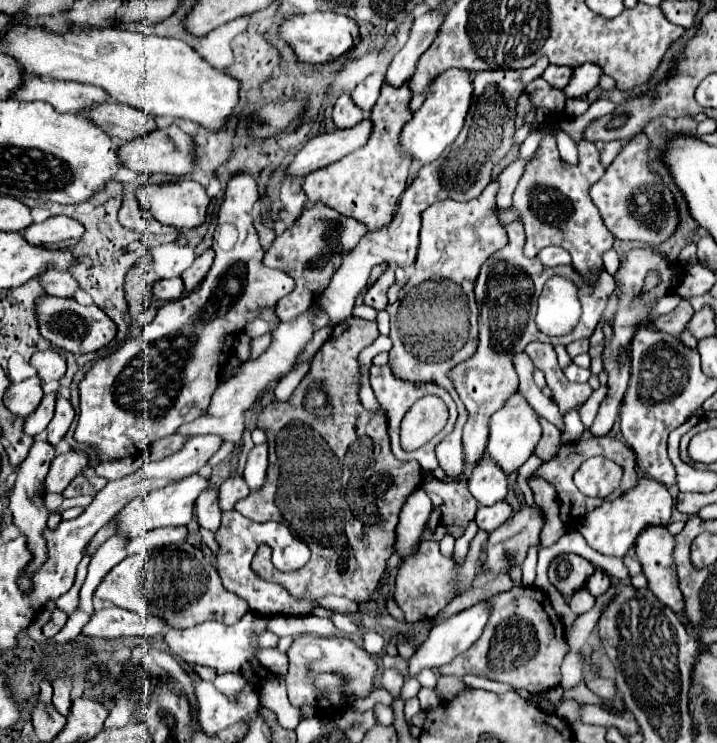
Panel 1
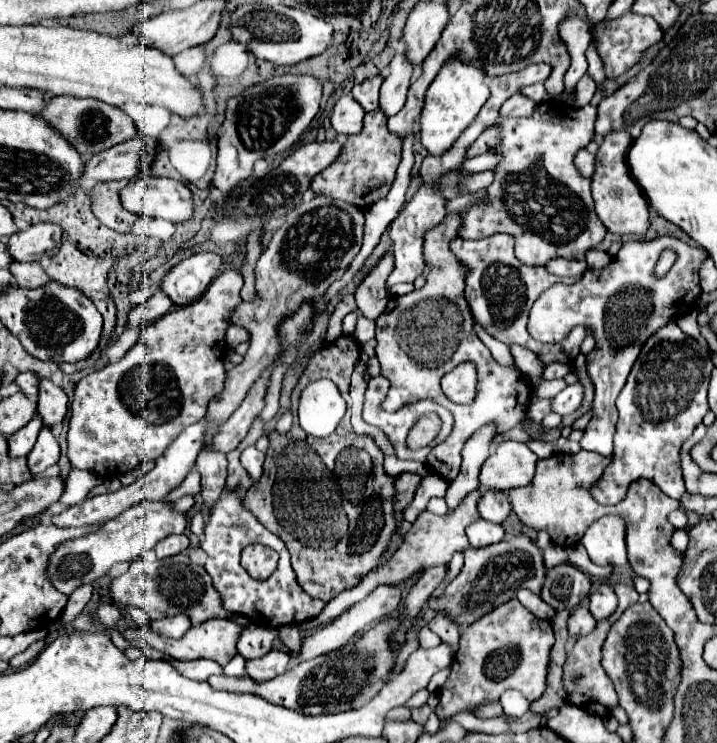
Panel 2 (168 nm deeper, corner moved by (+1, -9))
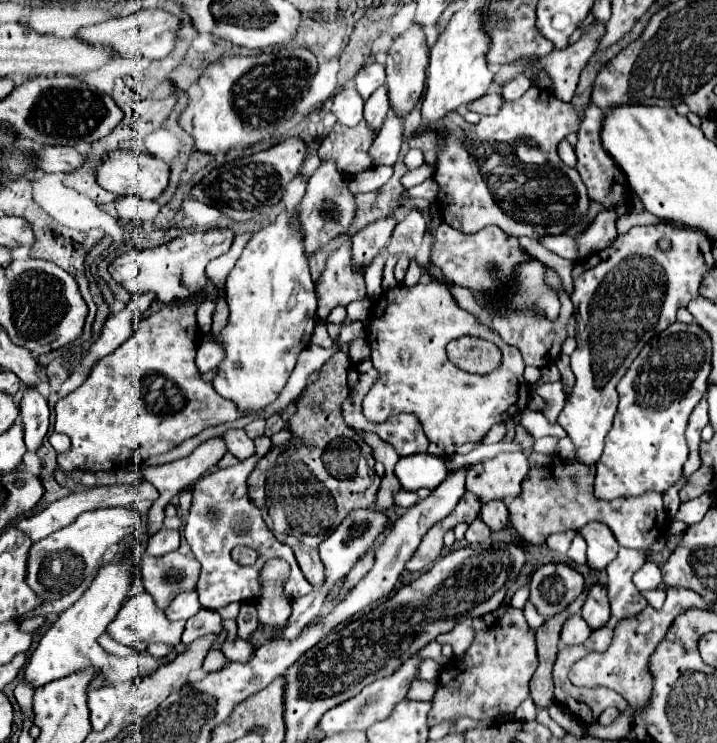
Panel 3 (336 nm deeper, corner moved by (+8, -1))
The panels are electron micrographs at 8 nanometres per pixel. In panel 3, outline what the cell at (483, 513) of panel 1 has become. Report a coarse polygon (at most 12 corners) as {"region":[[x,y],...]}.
{"region":[[476,517],[468,531],[468,543],[482,543],[490,537],[490,529]]}

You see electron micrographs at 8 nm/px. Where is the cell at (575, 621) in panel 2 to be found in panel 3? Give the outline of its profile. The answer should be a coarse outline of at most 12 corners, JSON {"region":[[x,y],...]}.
{"region":[[580,615],[562,627],[564,645],[580,645],[590,637]]}

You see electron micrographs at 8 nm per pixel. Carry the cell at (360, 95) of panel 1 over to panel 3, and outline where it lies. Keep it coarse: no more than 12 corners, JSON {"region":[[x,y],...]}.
{"region":[[384,65],[362,67],[354,79],[368,99],[386,81]]}

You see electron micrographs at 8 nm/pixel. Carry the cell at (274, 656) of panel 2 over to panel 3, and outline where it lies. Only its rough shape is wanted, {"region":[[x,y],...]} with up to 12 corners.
{"region":[[236,637],[224,641],[222,651],[230,661],[248,661],[252,643]]}

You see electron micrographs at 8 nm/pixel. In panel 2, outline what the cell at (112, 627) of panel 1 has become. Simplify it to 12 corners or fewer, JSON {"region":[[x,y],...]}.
{"region":[[187,617],[151,621],[155,633],[181,637],[189,629]]}

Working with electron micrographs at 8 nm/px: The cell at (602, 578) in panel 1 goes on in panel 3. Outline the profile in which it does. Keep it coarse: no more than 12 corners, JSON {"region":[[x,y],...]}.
{"region":[[594,585],[582,607],[592,631],[610,619],[606,589]]}

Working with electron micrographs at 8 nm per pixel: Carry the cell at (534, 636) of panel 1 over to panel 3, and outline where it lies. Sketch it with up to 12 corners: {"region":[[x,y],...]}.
{"region":[[502,603],[450,663],[428,727],[514,715],[538,665],[534,631]]}

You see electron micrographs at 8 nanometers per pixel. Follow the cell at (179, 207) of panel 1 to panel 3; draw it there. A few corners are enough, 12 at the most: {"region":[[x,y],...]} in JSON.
{"region":[[142,151],[106,153],[96,181],[114,195],[156,199],[170,167]]}

